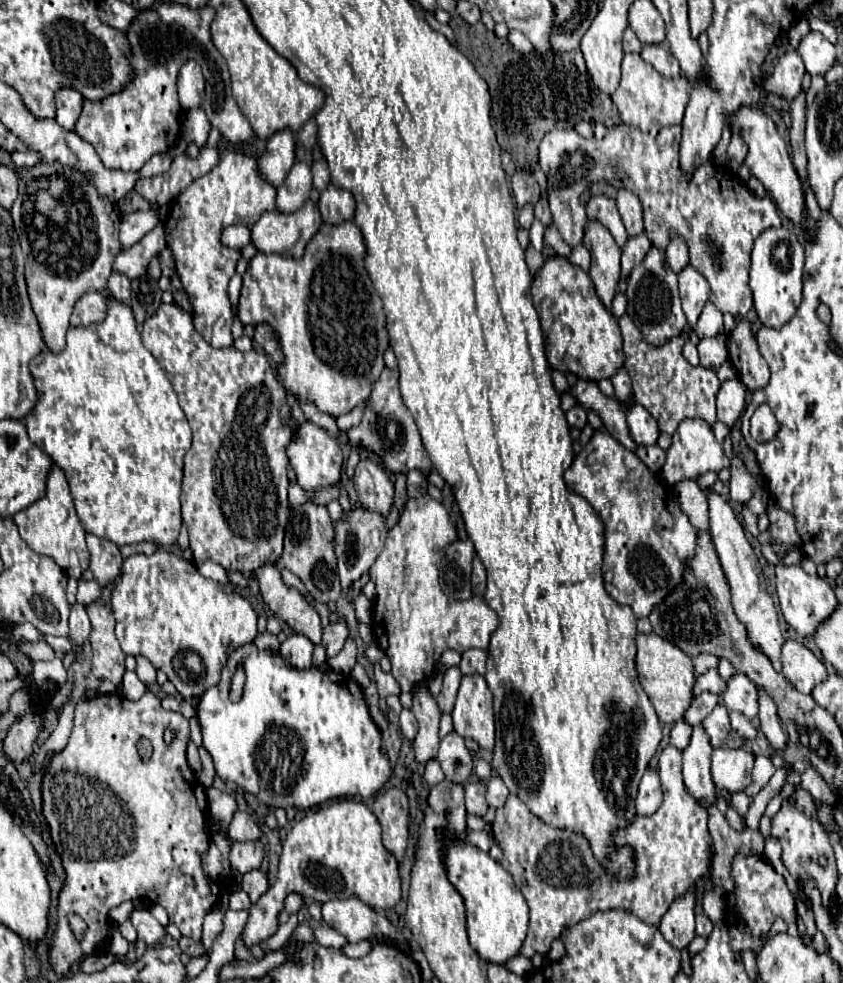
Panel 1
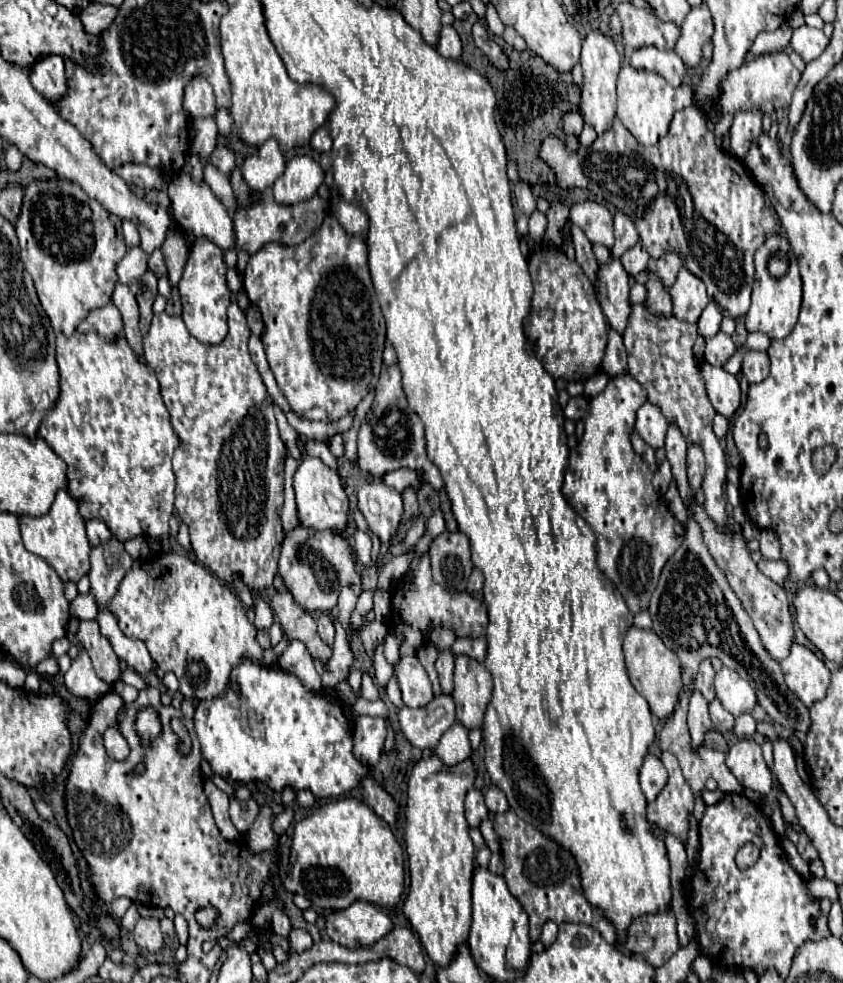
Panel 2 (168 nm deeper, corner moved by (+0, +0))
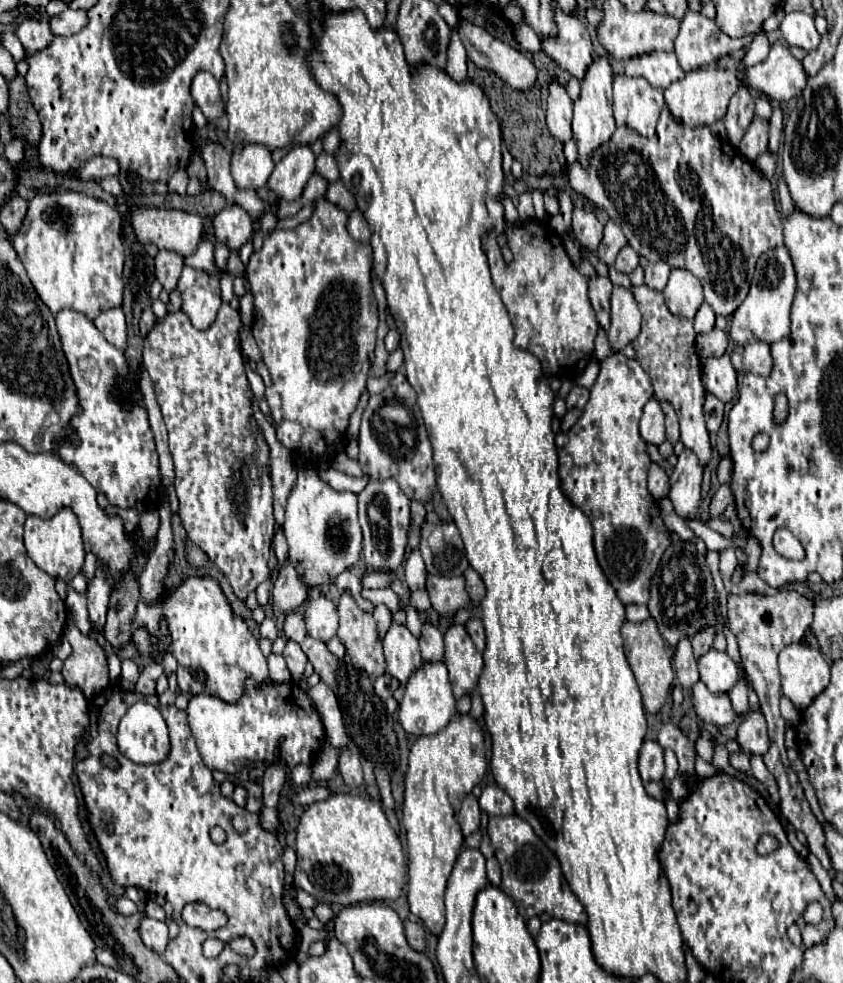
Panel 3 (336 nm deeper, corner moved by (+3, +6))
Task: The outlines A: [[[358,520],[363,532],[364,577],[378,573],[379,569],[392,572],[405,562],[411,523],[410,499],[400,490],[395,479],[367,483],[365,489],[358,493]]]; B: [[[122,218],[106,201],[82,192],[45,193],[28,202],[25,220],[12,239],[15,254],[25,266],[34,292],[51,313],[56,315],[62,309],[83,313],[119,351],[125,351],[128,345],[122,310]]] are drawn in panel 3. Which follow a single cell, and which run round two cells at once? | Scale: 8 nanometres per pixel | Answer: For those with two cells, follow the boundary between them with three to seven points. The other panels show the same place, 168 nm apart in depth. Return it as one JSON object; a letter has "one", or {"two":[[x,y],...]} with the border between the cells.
{"A":"one","B":{"two":[[121,307],[117,306],[103,310],[93,320]]}}

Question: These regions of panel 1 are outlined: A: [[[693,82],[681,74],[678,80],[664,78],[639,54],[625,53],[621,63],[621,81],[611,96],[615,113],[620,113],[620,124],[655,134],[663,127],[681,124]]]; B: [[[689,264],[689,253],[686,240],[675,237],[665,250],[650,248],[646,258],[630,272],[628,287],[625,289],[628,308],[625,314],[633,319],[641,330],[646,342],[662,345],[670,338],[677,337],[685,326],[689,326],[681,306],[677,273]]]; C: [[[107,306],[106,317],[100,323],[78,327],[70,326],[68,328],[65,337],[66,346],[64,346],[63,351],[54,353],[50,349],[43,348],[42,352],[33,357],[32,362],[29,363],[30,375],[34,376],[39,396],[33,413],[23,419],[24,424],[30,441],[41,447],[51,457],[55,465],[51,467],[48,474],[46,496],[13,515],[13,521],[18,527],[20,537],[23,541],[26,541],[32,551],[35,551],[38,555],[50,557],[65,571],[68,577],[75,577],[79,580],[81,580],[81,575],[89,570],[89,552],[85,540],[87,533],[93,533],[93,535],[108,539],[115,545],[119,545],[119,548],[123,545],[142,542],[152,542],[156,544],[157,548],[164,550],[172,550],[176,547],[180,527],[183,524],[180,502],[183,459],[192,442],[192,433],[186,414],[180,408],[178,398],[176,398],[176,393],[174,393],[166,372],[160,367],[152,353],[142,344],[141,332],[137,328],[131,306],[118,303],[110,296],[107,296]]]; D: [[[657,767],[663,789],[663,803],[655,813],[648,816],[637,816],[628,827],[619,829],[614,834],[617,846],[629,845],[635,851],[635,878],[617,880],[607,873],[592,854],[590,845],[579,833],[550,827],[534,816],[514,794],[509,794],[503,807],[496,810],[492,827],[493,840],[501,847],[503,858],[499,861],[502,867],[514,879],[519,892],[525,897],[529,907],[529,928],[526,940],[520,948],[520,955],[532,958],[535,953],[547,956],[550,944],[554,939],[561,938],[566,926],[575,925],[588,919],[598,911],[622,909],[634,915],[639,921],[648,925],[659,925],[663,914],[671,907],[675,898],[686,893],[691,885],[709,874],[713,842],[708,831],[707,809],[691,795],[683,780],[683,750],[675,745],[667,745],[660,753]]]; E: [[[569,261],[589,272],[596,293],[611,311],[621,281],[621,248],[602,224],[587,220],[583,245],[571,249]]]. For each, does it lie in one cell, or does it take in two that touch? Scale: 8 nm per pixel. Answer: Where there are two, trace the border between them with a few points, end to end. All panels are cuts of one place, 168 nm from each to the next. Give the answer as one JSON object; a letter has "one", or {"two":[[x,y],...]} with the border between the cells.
{"A":"one","B":{"two":[[665,250],[665,262],[676,273]]},"C":{"two":[[55,465],[65,477],[75,513],[86,533]]},"D":"one","E":{"two":[[583,243],[590,253],[588,270]]}}

